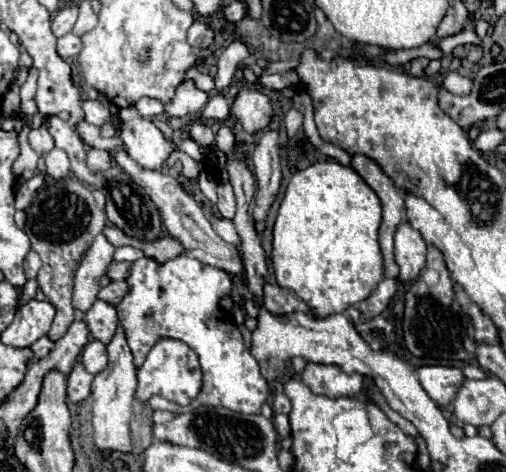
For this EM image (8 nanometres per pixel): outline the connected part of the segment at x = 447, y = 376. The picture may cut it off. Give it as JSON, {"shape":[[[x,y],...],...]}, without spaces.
{"shape":[[[420,366],[416,372],[426,394],[440,406],[452,402],[458,384],[464,380],[462,370],[456,366]]]}

